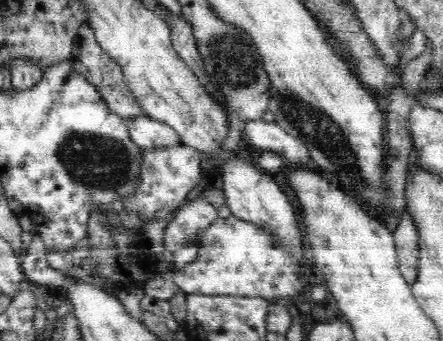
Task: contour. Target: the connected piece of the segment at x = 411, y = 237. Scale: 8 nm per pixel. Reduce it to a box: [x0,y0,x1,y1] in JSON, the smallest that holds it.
[392,212,419,285]

